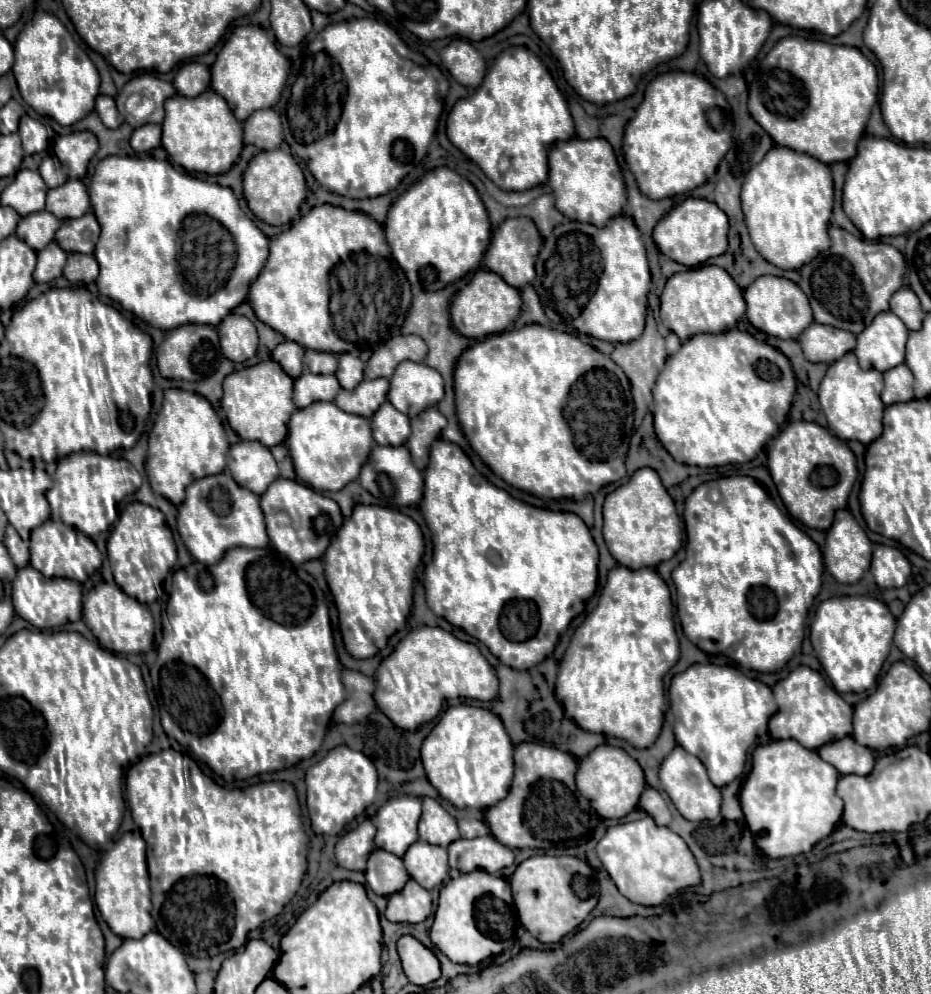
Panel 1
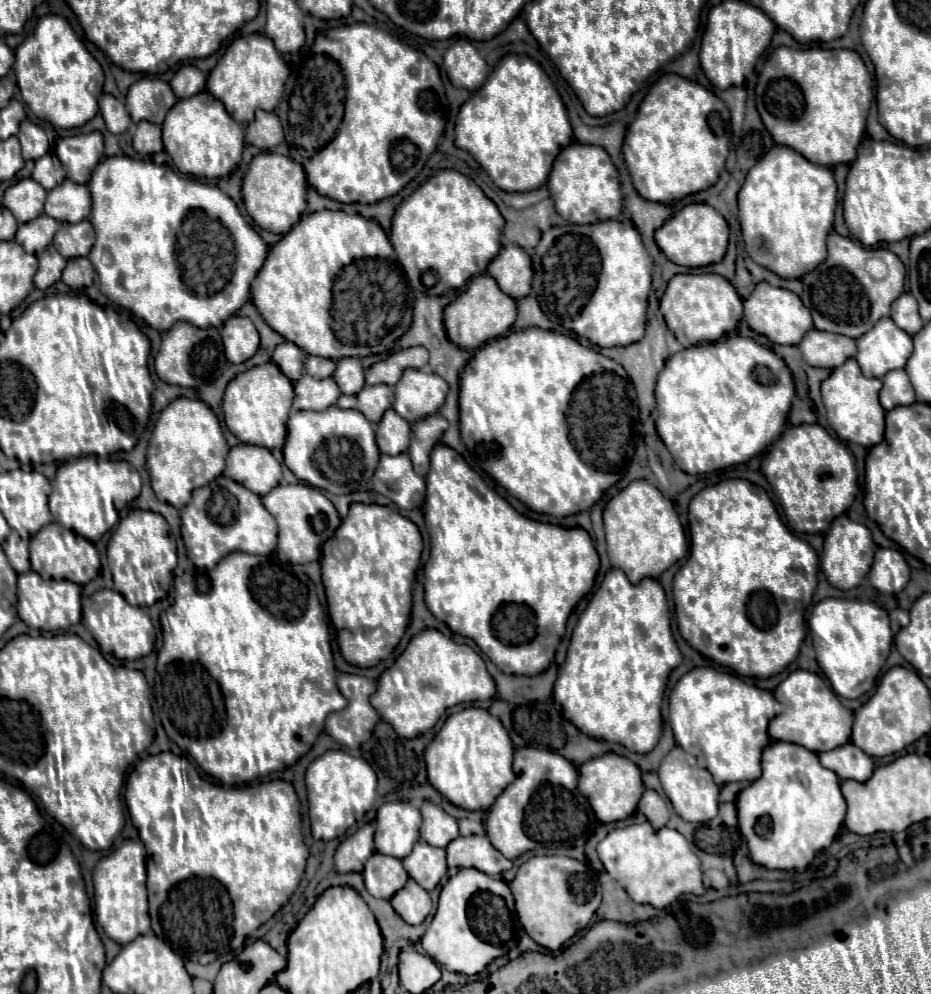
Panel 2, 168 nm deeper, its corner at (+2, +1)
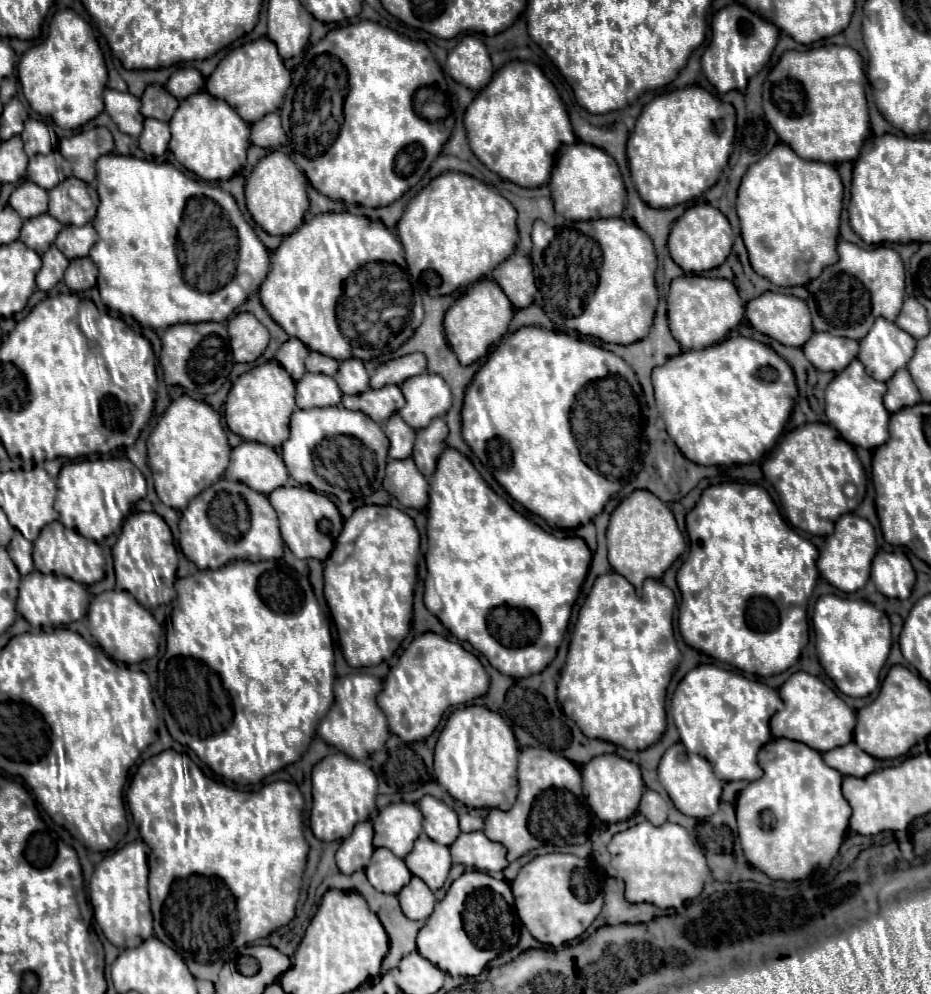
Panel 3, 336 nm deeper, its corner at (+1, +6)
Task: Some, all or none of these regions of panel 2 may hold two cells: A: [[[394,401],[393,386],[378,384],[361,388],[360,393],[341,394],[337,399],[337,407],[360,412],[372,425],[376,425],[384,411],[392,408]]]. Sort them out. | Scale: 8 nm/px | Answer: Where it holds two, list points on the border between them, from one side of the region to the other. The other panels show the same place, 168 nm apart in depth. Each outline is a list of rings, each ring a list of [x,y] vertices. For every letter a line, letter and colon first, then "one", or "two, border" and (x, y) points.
A: one

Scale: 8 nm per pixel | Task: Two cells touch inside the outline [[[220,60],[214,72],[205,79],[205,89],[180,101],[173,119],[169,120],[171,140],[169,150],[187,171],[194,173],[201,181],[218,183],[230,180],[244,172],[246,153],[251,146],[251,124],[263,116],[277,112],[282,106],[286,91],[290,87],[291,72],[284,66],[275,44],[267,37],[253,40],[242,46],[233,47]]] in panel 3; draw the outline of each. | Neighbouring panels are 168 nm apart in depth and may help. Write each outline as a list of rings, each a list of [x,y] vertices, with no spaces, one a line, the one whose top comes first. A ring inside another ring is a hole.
[[[262,37],[237,48],[233,47],[225,55],[211,76],[205,79],[205,91],[225,100],[250,125],[262,120],[263,116],[277,112],[292,79],[275,44],[267,37]]]
[[[205,89],[187,96],[180,101],[173,119],[169,120],[169,127],[169,150],[178,163],[201,181],[218,183],[244,172],[246,153],[251,146],[251,125],[242,120],[225,100],[212,96]]]

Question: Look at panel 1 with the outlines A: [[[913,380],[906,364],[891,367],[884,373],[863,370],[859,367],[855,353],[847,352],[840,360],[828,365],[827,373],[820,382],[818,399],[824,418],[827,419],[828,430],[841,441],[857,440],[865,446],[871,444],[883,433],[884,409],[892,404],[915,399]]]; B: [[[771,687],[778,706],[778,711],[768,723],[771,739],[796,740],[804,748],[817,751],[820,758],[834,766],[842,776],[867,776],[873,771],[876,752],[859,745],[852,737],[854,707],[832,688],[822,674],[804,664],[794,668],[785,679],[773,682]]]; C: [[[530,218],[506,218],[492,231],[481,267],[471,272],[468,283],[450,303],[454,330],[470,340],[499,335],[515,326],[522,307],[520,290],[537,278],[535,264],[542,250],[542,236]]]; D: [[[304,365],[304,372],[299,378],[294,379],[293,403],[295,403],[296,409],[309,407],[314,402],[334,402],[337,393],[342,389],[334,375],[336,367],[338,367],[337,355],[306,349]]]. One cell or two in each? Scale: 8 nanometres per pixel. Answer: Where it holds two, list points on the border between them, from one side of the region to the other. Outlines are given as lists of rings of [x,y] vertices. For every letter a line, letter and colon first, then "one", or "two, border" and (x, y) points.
A: two, border (883, 373), (883, 387), (880, 400), (886, 406)
B: two, border (851, 736), (846, 735), (829, 741), (820, 745), (815, 750)
C: two, border (481, 266), (498, 273), (510, 285), (519, 290)
D: two, border (305, 370), (307, 369), (312, 373), (331, 373), (333, 375)

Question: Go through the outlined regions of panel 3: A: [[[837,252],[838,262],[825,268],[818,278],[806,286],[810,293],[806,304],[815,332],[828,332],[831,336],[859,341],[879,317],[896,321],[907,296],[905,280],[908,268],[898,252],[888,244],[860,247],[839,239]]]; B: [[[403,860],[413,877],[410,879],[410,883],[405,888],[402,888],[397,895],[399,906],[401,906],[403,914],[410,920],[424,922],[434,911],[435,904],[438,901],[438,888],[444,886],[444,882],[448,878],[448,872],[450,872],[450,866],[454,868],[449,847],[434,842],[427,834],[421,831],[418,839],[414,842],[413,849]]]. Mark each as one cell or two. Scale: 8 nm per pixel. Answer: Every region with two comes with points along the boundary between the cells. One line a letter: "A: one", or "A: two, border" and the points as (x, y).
A: one
B: two, border (413, 876), (416, 875), (436, 894)

